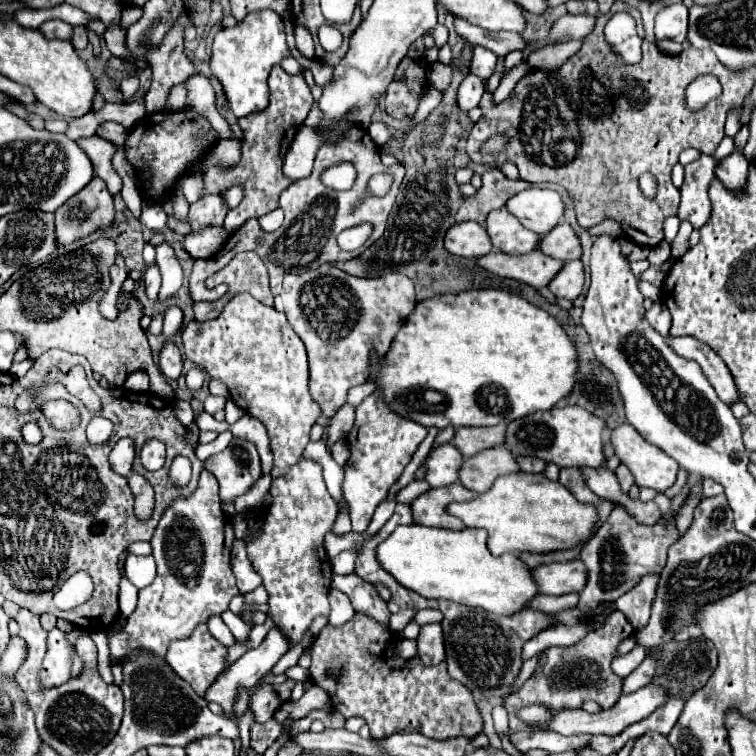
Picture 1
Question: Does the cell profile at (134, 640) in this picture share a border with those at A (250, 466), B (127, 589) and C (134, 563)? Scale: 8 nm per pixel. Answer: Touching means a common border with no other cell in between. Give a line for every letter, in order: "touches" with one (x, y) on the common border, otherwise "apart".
A: touches (216, 480)
B: touches (135, 607)
C: touches (155, 576)

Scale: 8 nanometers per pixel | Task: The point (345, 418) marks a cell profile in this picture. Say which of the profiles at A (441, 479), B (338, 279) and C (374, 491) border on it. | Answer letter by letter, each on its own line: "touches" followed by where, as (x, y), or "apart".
A: apart
B: touches (336, 411)
C: touches (354, 416)

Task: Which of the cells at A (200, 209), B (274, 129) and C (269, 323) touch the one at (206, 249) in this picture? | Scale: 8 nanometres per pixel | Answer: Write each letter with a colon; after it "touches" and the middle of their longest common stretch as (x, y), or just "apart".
A: touches (207, 225)
B: touches (226, 229)
C: apart

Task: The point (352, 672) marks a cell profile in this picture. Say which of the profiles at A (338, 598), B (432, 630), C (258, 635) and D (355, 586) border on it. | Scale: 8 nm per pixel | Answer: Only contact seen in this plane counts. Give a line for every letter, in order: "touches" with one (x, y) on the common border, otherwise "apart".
A: touches (344, 623)
B: touches (428, 665)
C: apart
D: touches (372, 617)

